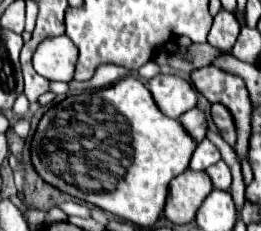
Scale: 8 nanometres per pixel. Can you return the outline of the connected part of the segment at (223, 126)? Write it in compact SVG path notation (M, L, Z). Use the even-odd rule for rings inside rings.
M212 104L210 114L212 114L212 120L214 120L214 124L216 124L220 136L222 136L230 146L234 146L234 142L236 142L236 130L234 130L234 120L232 120L228 108L224 108L222 104Z

